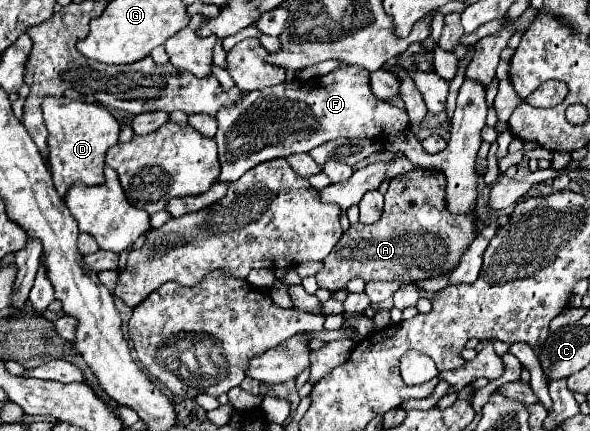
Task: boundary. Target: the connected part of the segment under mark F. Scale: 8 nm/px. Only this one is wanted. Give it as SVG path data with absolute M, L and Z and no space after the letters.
M339 65L329 75L309 79L309 81L291 81L275 87L267 87L261 91L245 93L243 101L231 107L225 107L217 113L217 135L215 141L219 145L219 161L221 161L221 175L219 181L235 181L255 165L263 161L271 161L277 157L287 157L291 153L309 153L313 147L323 145L337 137L367 137L373 141L387 141L391 133L401 133L409 127L409 117L405 109L395 109L387 101L377 99L371 93L369 85L371 71L359 69L353 65Z

